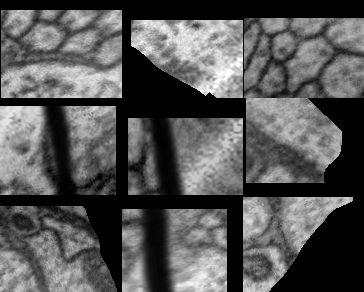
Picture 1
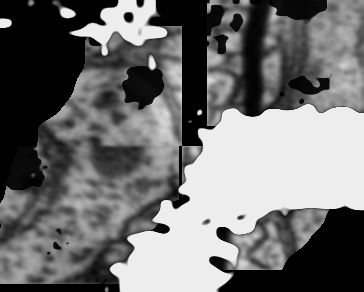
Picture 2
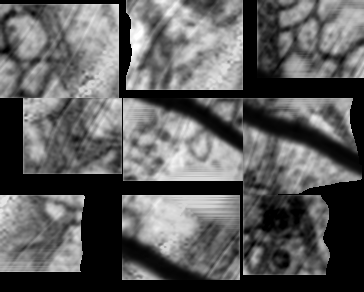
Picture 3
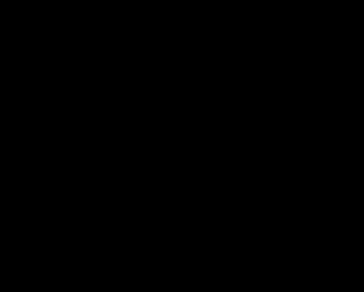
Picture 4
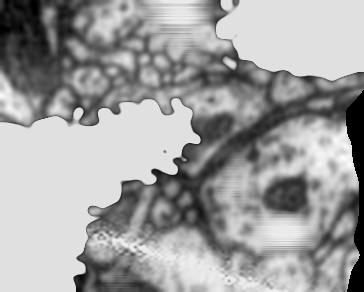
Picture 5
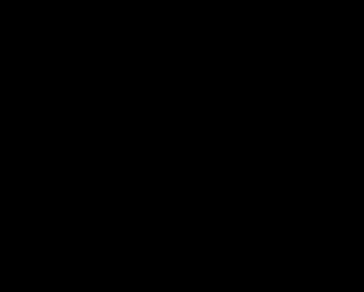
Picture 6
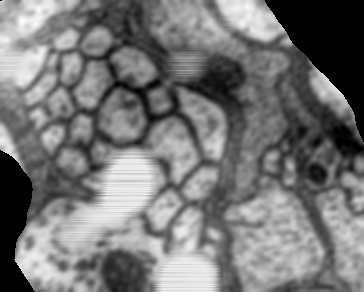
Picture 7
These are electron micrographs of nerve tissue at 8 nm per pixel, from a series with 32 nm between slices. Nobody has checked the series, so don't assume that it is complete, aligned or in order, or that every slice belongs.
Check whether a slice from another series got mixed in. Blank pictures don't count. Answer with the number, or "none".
5

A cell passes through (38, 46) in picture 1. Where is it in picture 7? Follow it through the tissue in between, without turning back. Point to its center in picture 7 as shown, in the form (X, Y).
(74, 161)

